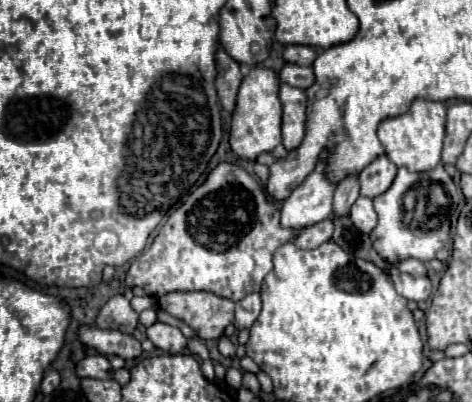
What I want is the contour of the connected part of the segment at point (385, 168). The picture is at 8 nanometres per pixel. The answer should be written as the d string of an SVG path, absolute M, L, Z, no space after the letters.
M386 155L376 157L360 173L360 195L374 199L374 197L382 195L384 191L388 191L388 187L392 185L392 181L396 177L396 169L398 167Z

